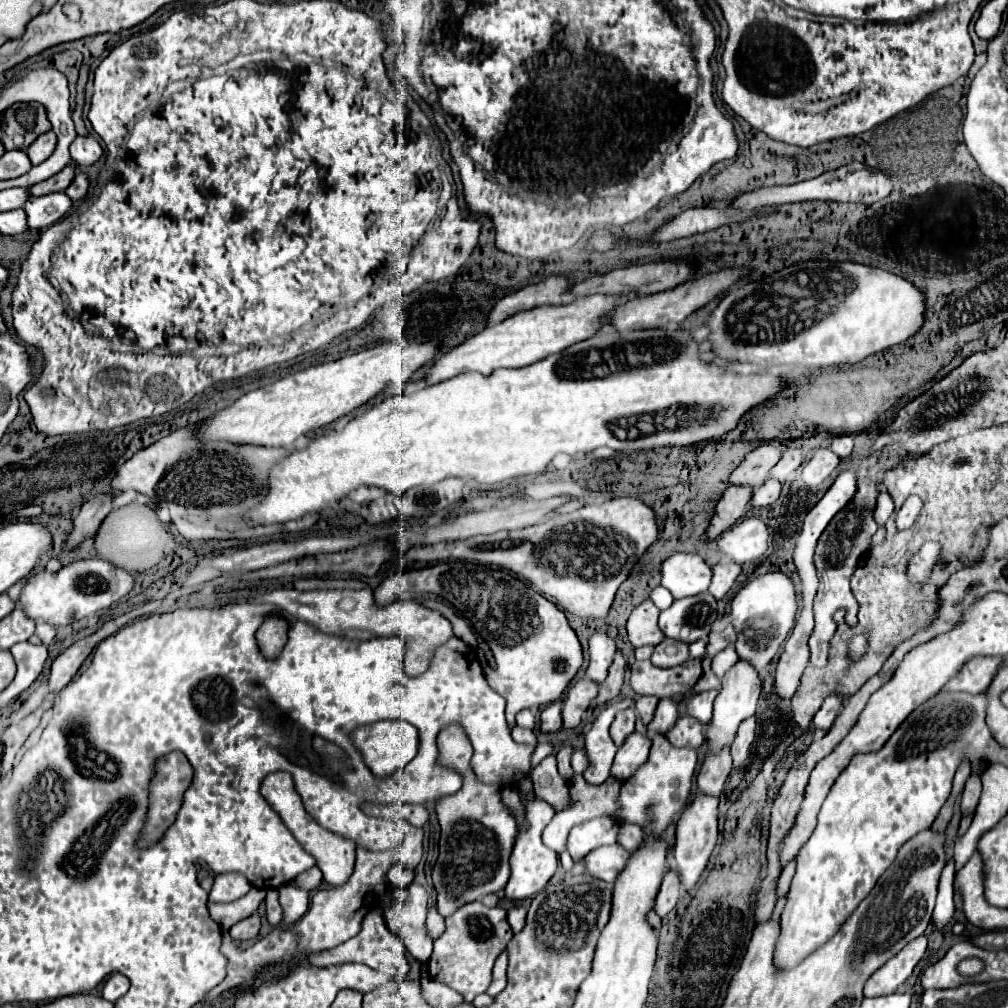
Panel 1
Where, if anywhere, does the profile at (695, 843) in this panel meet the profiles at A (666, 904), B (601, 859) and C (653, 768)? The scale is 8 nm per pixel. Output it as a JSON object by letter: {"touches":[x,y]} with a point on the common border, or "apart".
{"A":{"touches":[680,878]},"B":"apart","C":{"touches":[683,809]}}

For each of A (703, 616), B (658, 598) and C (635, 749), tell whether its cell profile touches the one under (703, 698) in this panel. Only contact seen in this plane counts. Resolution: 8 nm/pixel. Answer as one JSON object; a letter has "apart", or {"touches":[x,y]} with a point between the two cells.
{"A":"apart","B":"apart","C":"apart"}

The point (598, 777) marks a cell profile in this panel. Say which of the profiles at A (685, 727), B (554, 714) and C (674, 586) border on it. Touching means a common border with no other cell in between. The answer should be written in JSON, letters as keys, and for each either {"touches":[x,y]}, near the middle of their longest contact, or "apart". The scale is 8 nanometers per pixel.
{"A":"apart","B":"apart","C":"apart"}

